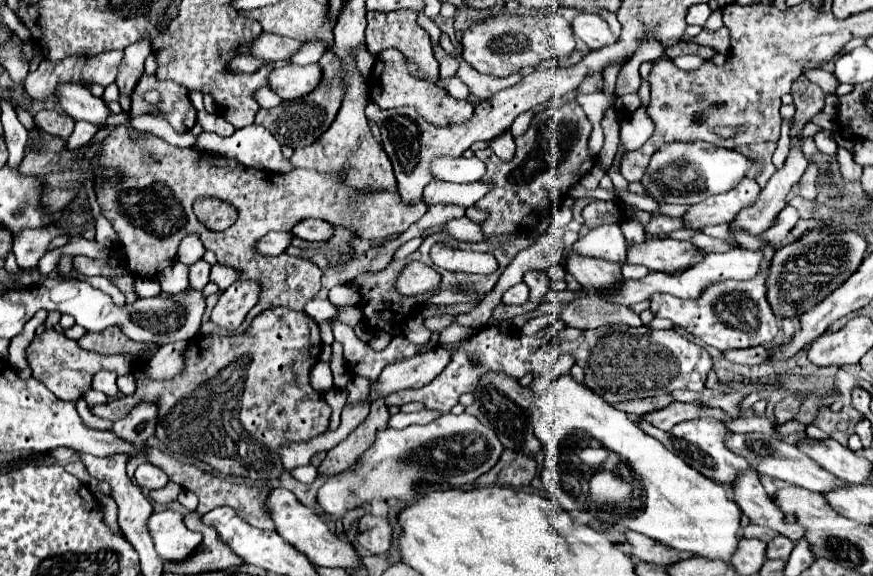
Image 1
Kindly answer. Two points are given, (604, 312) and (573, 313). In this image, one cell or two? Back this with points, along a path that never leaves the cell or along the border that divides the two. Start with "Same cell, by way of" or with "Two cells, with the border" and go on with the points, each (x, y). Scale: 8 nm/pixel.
Same cell, by way of (588, 311)

